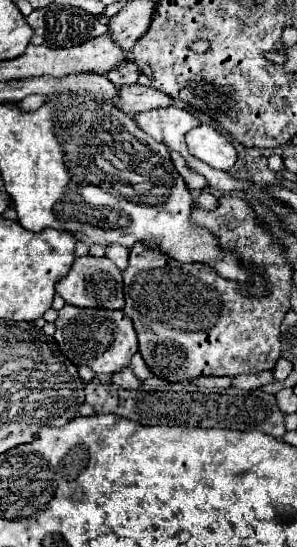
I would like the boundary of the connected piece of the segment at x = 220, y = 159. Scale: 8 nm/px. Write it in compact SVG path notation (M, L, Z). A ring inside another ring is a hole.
M199 125L191 129L191 133L185 135L185 141L189 153L213 169L227 171L237 161L235 147L209 125Z

